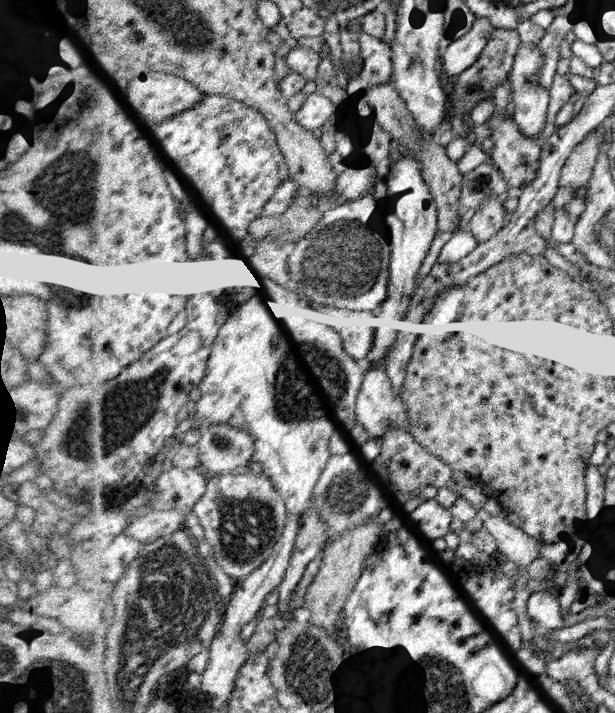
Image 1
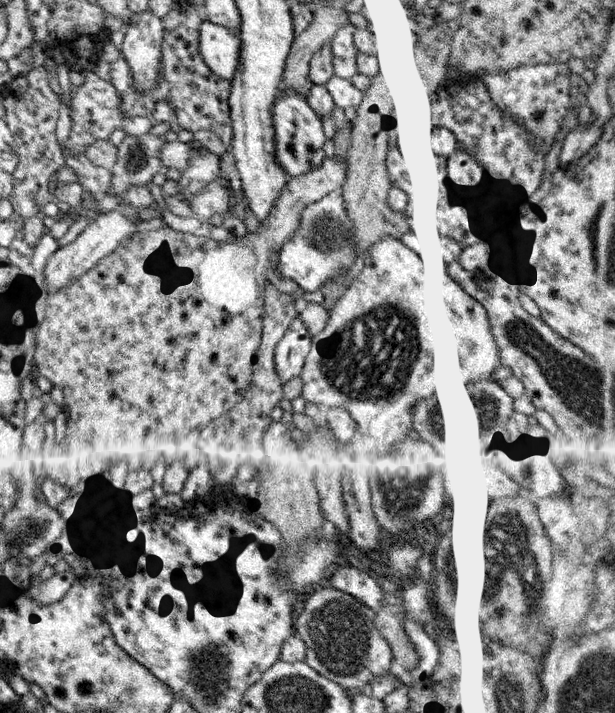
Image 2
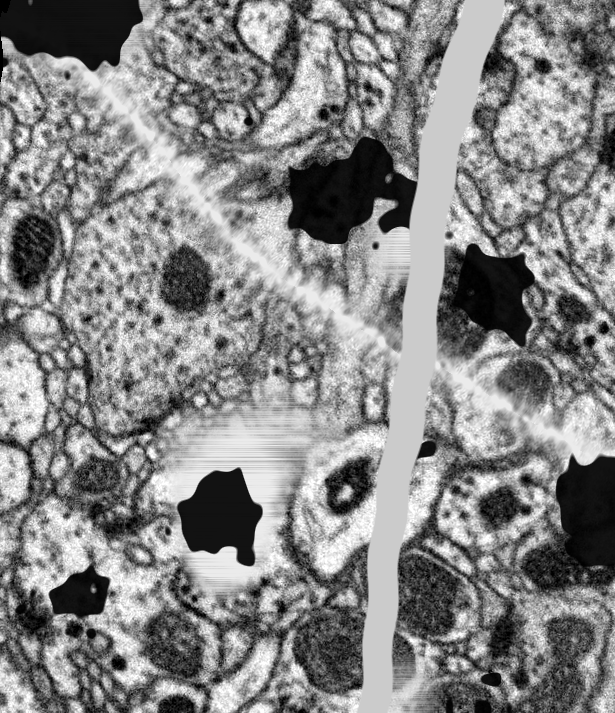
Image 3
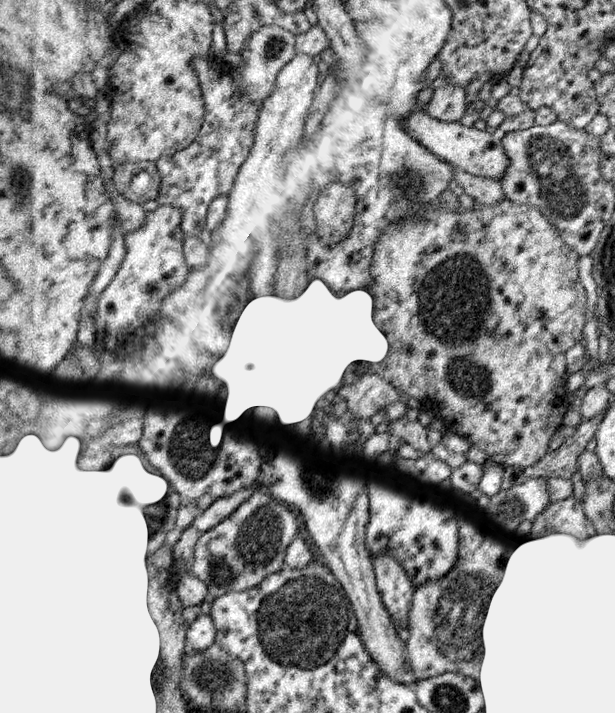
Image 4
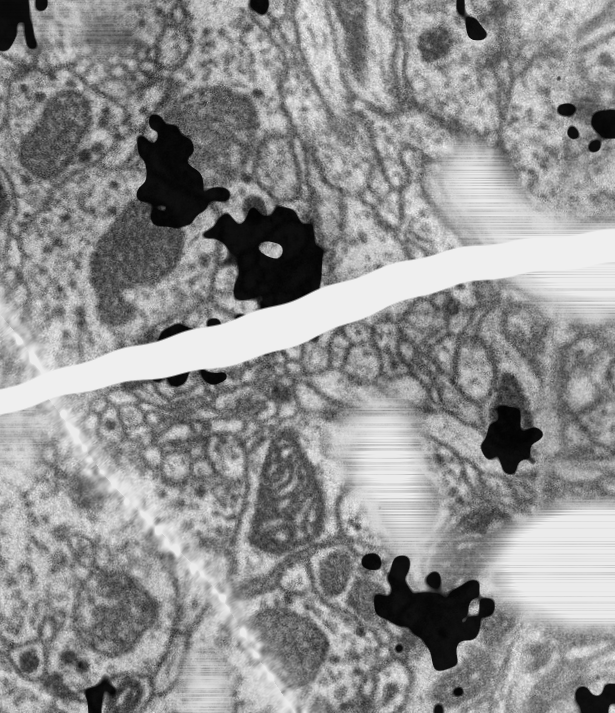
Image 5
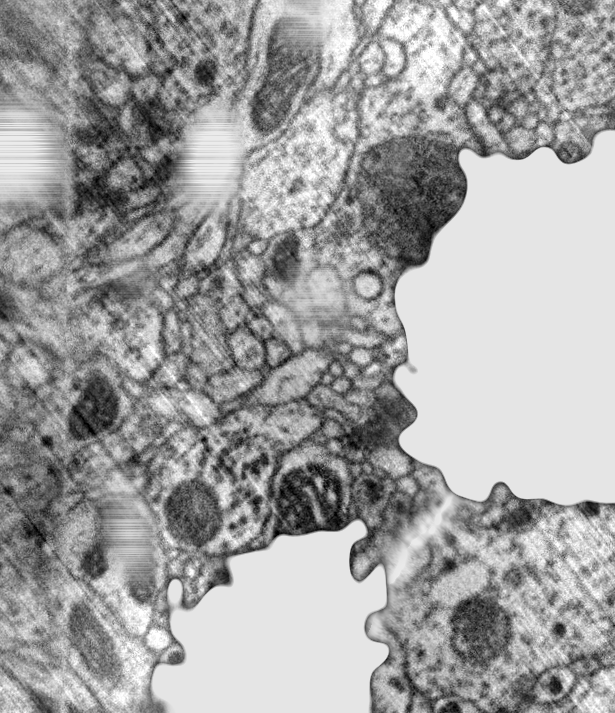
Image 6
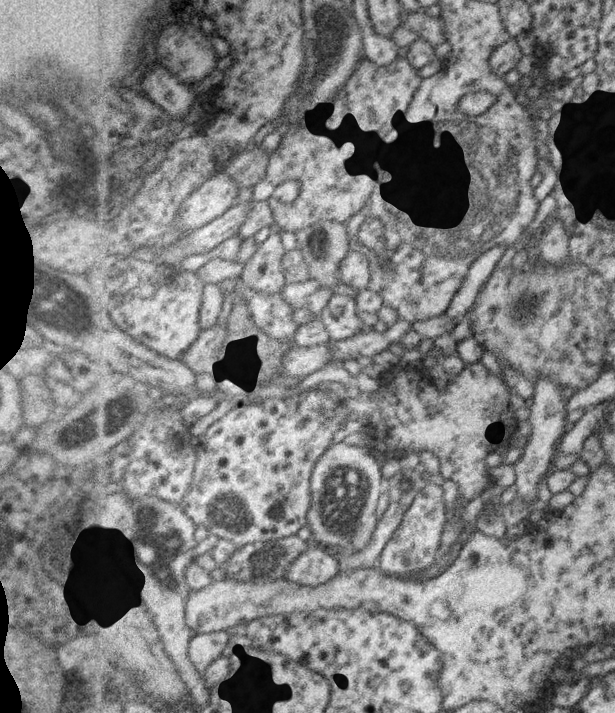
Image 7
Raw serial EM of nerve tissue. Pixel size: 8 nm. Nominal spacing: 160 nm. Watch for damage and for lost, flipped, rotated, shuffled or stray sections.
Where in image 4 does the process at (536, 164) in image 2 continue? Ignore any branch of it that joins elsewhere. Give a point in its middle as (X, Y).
(193, 180)

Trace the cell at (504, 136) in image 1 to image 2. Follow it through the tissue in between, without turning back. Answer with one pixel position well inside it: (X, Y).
(137, 159)

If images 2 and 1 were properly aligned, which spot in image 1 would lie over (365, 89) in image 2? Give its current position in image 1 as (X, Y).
(305, 101)

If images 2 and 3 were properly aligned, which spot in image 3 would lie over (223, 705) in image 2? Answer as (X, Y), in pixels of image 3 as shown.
(269, 656)

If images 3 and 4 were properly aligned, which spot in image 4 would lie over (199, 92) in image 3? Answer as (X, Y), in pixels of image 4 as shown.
(483, 83)

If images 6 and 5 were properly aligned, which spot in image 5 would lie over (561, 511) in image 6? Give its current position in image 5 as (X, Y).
(39, 473)

